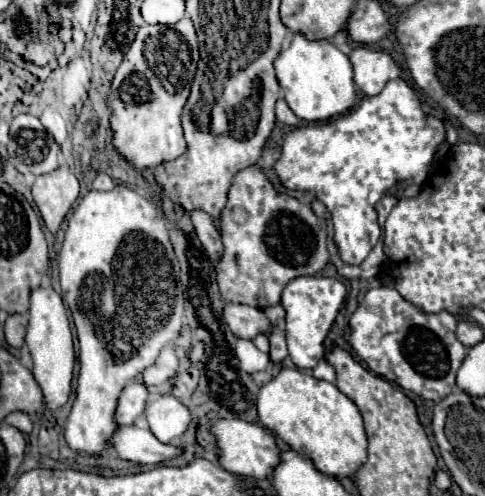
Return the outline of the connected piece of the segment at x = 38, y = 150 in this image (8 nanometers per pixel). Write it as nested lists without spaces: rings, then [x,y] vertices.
[[[18,115],[10,125],[10,135],[18,141],[14,167],[20,173],[44,175],[58,167],[58,143],[44,131],[44,125],[34,115]]]

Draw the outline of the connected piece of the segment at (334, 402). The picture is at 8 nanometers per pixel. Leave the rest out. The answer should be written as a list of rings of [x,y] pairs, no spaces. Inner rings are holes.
[[[282,369],[258,393],[260,423],[278,435],[296,453],[304,455],[314,467],[336,479],[354,477],[366,463],[366,433],[358,407],[328,381],[314,379],[310,373],[298,369]]]

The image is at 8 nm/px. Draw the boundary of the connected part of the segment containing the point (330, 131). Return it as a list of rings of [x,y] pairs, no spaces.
[[[394,79],[384,87],[380,95],[362,97],[362,101],[342,117],[336,117],[322,125],[318,123],[318,125],[292,129],[282,143],[282,153],[276,163],[276,173],[284,183],[284,187],[316,193],[316,197],[328,207],[332,215],[334,233],[336,233],[334,241],[338,245],[342,261],[358,265],[368,257],[368,253],[382,235],[378,225],[376,203],[398,181],[412,179],[418,185],[424,183],[430,171],[430,163],[444,141],[446,141],[444,123],[434,115],[430,117],[422,111],[420,99],[404,79]]]

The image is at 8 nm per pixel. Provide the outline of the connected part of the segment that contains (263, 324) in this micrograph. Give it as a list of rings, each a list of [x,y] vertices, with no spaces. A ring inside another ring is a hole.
[[[228,303],[224,307],[224,321],[228,323],[230,331],[238,337],[238,339],[256,339],[256,335],[264,333],[270,335],[272,333],[272,323],[270,319],[264,315],[264,311],[256,309],[256,307],[248,307],[248,305],[234,305]]]

